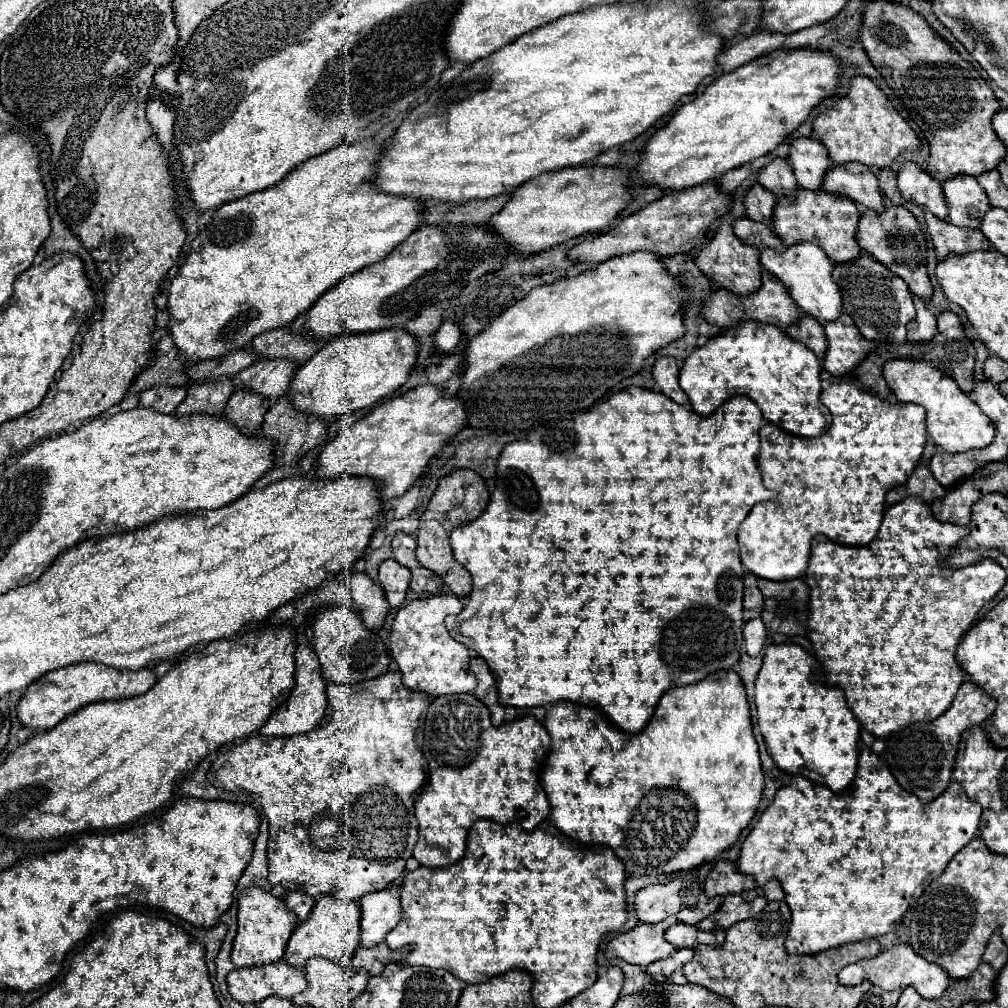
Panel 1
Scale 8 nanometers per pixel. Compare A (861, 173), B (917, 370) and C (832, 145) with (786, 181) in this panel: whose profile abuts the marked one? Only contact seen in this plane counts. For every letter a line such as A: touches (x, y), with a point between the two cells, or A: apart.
A: apart
B: apart
C: apart

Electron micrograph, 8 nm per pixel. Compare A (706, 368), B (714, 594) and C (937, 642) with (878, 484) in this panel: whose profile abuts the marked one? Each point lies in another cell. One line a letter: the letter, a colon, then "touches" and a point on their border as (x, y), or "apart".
A: touches (800, 435)
B: touches (759, 502)
C: touches (840, 543)

